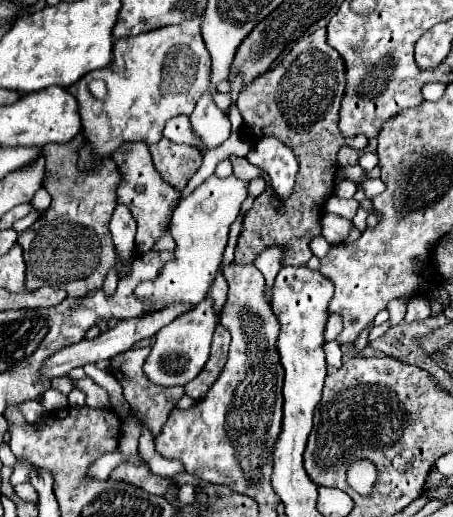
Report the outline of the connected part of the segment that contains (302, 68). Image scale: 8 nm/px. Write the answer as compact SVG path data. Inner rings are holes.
M321 28L321 30L317 30L317 32L313 32L313 34L309 34L309 36L305 36L305 38L301 38L289 52L285 52L265 74L261 74L261 78L255 78L249 86L245 86L245 90L239 94L239 98L237 98L237 108L239 108L239 112L241 112L241 116L243 116L243 124L245 124L245 128L243 128L243 134L249 138L249 142L257 142L257 138L265 138L265 136L275 136L275 138L281 138L281 142L287 142L287 146L291 148L291 150L295 150L295 154L297 154L297 162L299 162L299 172L297 172L297 178L295 178L295 186L293 186L293 194L289 196L289 198L279 198L275 192L273 192L273 188L271 186L267 186L265 188L265 192L261 194L261 196L257 196L255 198L255 202L253 202L253 208L245 214L245 222L243 222L243 232L241 232L241 236L239 236L239 242L237 242L237 248L235 248L235 260L233 262L237 262L237 264L253 264L253 260L255 260L255 256L261 252L261 248L265 248L265 246L271 246L271 244L281 244L281 246L285 246L287 250L285 250L285 258L283 258L283 266L305 266L305 262L313 256L311 254L311 250L309 250L309 242L311 242L311 238L315 238L315 236L319 236L321 234L321 216L323 216L323 204L325 204L325 198L331 194L329 190L335 186L335 174L337 174L337 152L339 152L339 148L345 144L345 138L343 138L343 134L339 132L339 128L337 128L337 122L339 122L339 106L341 106L341 98L343 98L343 90L345 90L345 64L343 64L343 60L341 60L341 56L339 56L339 52L337 50L333 50L329 44L327 44L327 30L325 28ZM273 198L279 198L281 200L281 208L277 210L275 206L273 206Z

